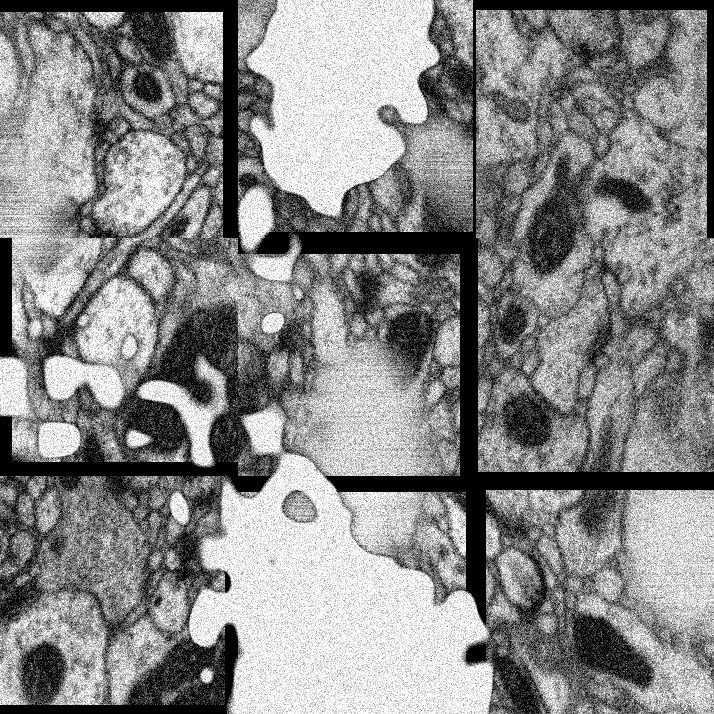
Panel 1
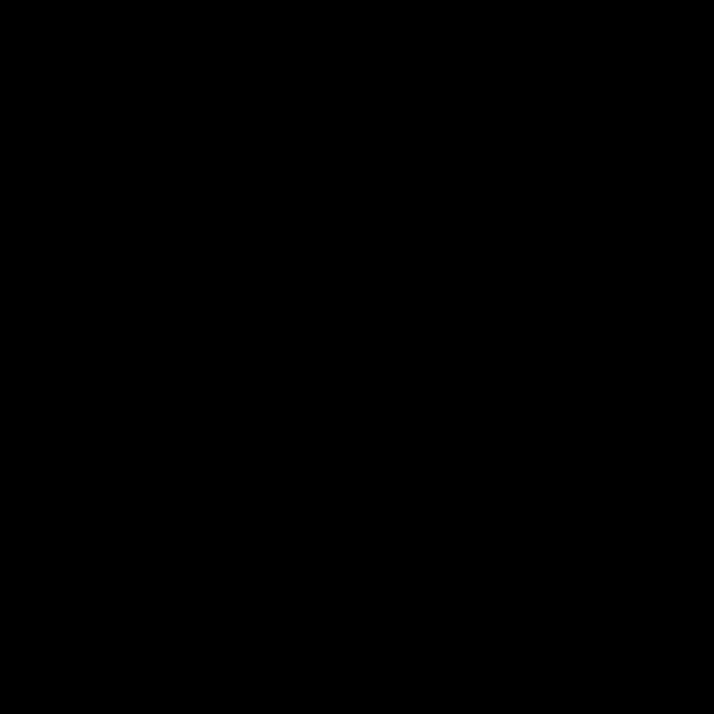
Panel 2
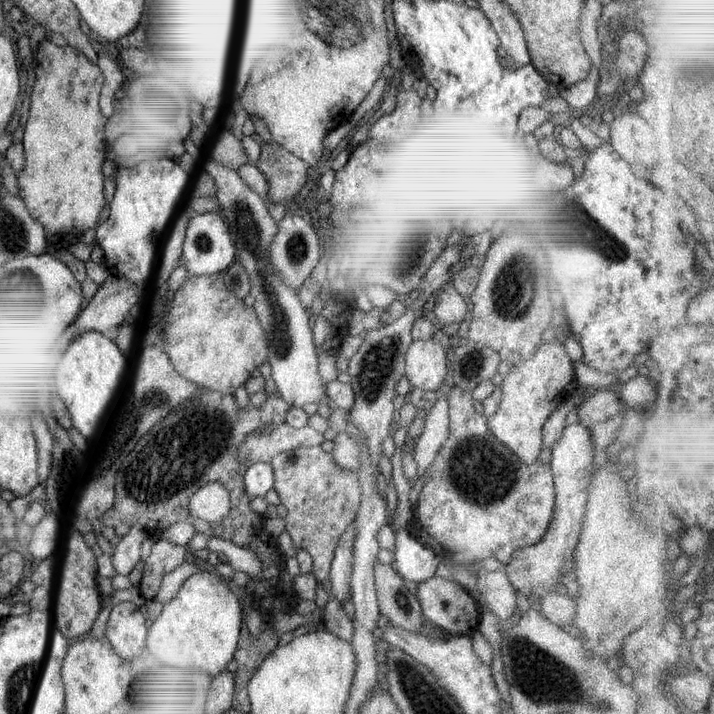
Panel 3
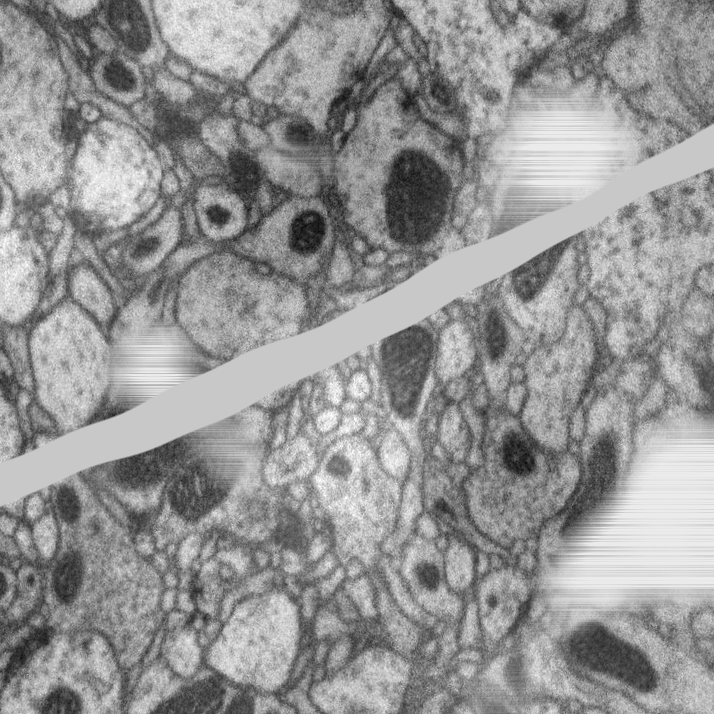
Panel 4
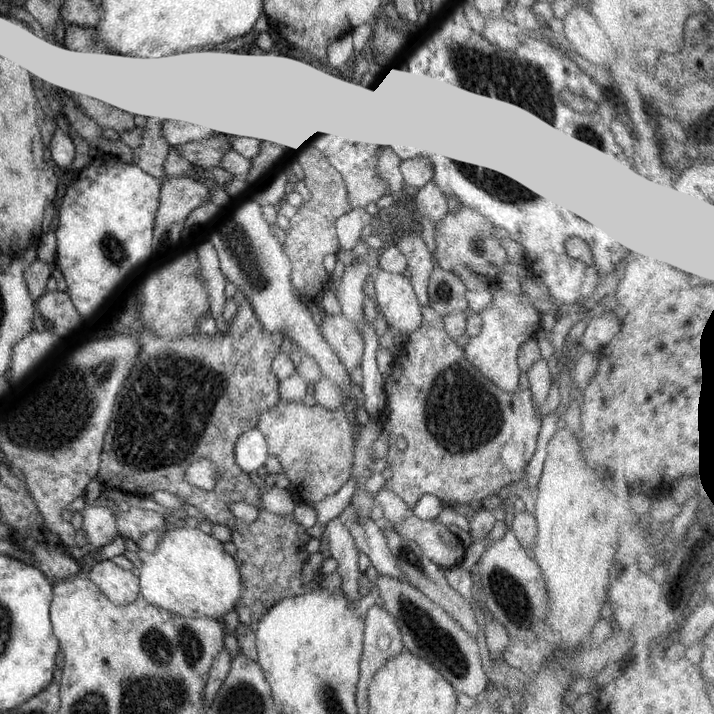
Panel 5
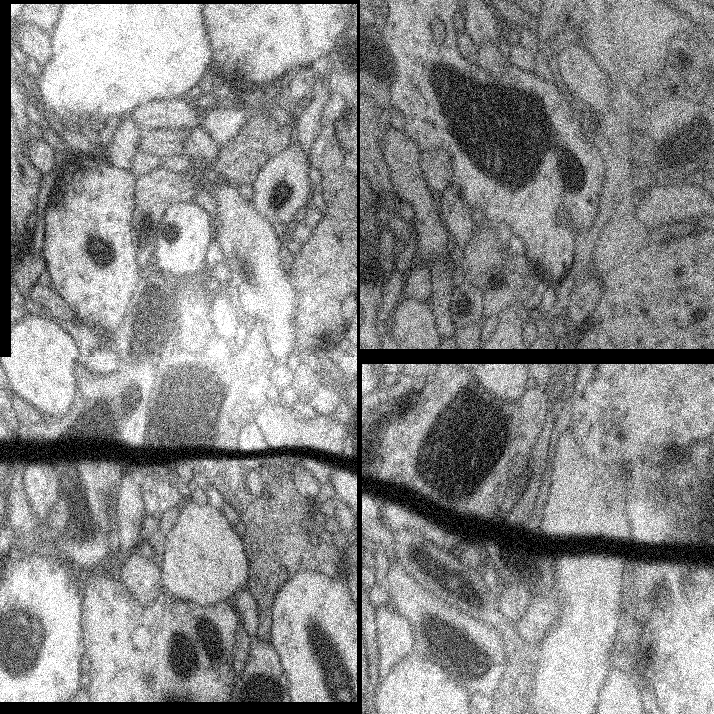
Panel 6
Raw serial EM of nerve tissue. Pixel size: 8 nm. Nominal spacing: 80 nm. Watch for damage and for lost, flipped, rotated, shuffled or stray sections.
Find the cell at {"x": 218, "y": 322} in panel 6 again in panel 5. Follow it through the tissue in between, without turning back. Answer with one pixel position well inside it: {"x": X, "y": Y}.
{"x": 208, "y": 265}

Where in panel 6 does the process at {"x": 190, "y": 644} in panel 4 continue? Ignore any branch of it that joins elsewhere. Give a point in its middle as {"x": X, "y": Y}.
{"x": 141, "y": 578}

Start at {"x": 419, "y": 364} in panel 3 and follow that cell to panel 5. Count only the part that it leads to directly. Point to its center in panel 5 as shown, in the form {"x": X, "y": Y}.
{"x": 394, "y": 295}

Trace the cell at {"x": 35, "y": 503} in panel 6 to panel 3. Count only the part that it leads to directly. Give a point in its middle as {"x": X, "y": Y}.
{"x": 46, "y": 534}

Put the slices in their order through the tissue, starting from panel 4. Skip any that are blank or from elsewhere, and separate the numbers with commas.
4, 1, 3, 5, 6

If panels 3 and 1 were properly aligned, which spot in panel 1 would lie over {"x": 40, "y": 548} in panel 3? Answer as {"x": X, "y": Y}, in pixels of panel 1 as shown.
{"x": 45, "y": 528}

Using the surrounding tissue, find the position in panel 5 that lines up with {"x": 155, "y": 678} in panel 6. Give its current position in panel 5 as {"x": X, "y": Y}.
{"x": 129, "y": 667}

